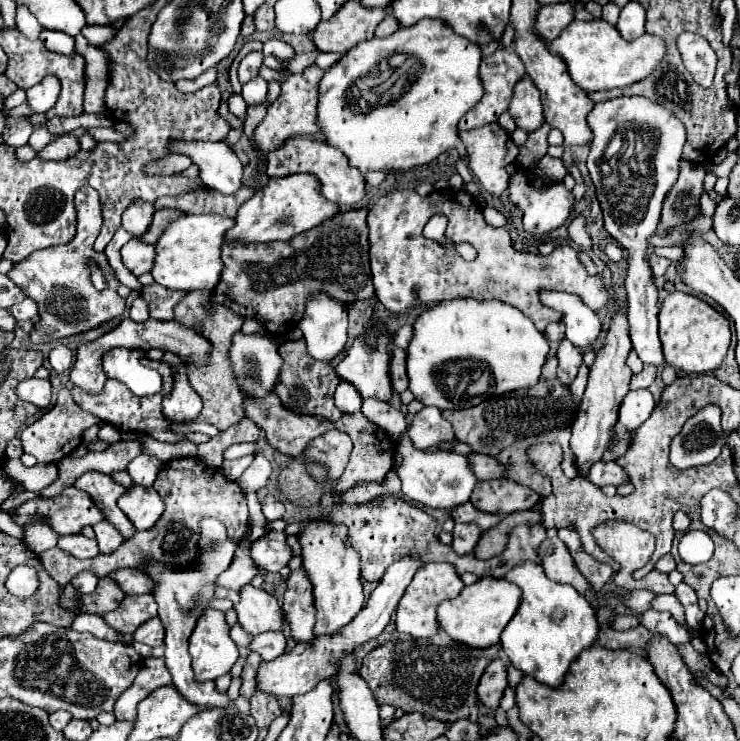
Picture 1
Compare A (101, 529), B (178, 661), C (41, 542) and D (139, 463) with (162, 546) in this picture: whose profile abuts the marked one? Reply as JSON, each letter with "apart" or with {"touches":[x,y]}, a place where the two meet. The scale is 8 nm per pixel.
{"A":{"touches":[113,550]},"B":{"touches":[198,546]},"C":{"touches":[46,550]},"D":{"touches":[158,473]}}

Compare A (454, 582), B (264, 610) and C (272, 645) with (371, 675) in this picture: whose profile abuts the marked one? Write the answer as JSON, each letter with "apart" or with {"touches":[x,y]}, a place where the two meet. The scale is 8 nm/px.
{"A":{"touches":[425,637]},"B":"apart","C":"apart"}

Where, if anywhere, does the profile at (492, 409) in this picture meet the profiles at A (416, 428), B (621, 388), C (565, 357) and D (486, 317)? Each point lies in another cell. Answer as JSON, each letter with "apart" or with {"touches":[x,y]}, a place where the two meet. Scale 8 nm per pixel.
{"A":{"touches":[449,423]},"B":{"touches":[577,414]},"C":{"touches":[556,373]},"D":{"touches":[502,393]}}

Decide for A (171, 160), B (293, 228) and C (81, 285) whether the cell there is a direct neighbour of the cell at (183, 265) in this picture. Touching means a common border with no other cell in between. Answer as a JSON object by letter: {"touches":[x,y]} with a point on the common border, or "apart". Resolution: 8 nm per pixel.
{"A":"apart","B":{"touches":[229,228]},"C":"apart"}

